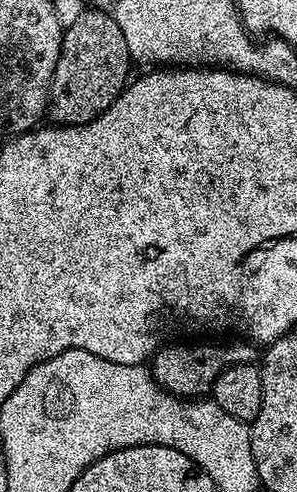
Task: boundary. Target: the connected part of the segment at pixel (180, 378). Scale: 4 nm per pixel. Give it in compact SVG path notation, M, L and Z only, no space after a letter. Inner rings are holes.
M236 341L240 342L228 342L225 346L211 346L208 342L200 342L197 346L165 344L150 359L152 378L163 390L176 395L178 398L199 399L211 391L214 380L227 366L257 361L258 350L251 341Z

